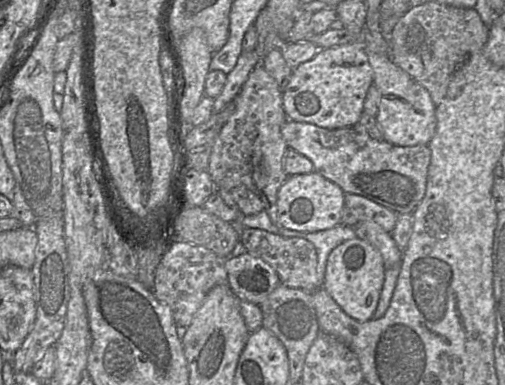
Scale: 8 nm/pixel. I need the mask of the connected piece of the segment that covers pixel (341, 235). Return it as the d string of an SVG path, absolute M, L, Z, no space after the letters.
M343 225L317 232L302 232L280 228L279 234L287 238L300 237L314 245L317 253L317 275L321 283L324 283L327 260L332 250L344 241L357 237L352 227Z

